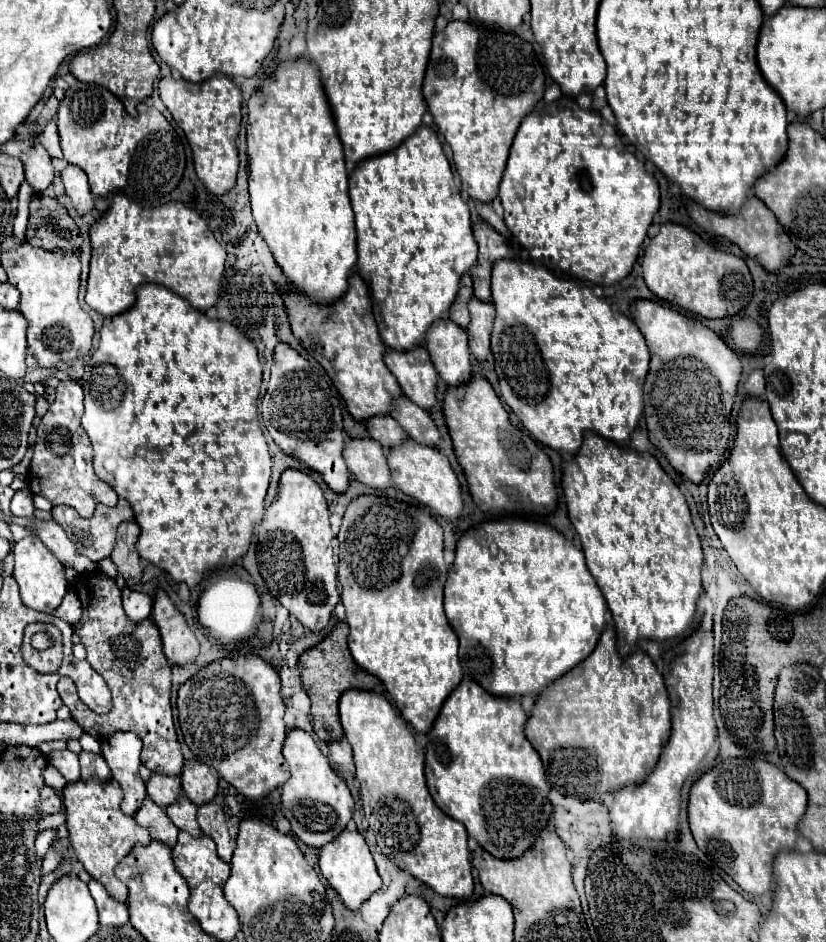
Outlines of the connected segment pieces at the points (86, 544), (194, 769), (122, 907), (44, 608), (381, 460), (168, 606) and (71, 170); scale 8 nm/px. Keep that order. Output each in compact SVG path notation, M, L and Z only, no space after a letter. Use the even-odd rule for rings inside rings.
M122 498L114 508L98 506L96 512L94 512L94 516L88 518L88 520L80 518L78 512L76 512L74 508L70 508L70 506L54 506L54 508L52 508L52 518L54 518L54 522L58 522L58 524L66 530L68 538L76 544L76 548L78 548L80 554L88 556L92 562L100 562L100 560L108 558L110 552L112 552L112 548L114 548L114 540L116 540L116 528L118 528L118 524L120 524L120 522L128 522L128 520L132 520L134 514L132 514L130 504Z
M186 760L182 770L182 790L196 806L212 802L218 790L218 774L206 764Z
M90 880L88 888L90 888L90 894L92 894L92 898L96 902L96 908L98 908L100 926L124 926L124 924L130 922L126 904L114 900L100 882Z
M38 536L22 538L14 544L14 580L20 586L20 598L24 606L36 610L36 612L52 612L60 606L64 594L68 592L68 582L64 578L64 566L56 560L56 556L42 544Z
M348 438L344 448L344 460L358 482L380 492L392 488L390 468L386 464L386 456L380 442L370 438Z
M158 590L156 594L152 620L160 630L162 650L172 666L186 666L190 662L196 662L198 640L164 590Z
M66 166L66 170L62 172L62 182L78 216L86 216L94 208L94 198L86 174L76 166Z

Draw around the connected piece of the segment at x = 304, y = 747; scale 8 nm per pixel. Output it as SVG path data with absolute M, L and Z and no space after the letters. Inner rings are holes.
M290 730L284 742L284 758L290 764L290 780L282 786L282 814L292 824L292 832L304 844L322 848L332 842L352 820L354 798L346 782L330 768L314 738L304 730Z

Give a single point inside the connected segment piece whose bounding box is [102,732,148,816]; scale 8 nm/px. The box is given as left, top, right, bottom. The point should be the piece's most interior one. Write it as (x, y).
(122, 750)

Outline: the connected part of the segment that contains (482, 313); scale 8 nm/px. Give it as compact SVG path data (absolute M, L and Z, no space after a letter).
M476 298L470 300L470 326L466 330L468 334L468 344L476 360L484 362L490 354L490 334L492 334L492 324L494 324L494 304L480 302Z

